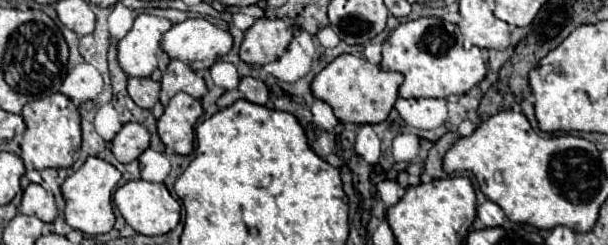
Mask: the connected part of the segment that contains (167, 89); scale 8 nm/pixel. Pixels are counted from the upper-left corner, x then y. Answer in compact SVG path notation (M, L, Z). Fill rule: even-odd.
M170 60L164 76L162 76L162 92L160 92L160 102L166 106L168 100L176 92L186 92L194 98L202 98L206 94L206 84L204 80L182 60Z

